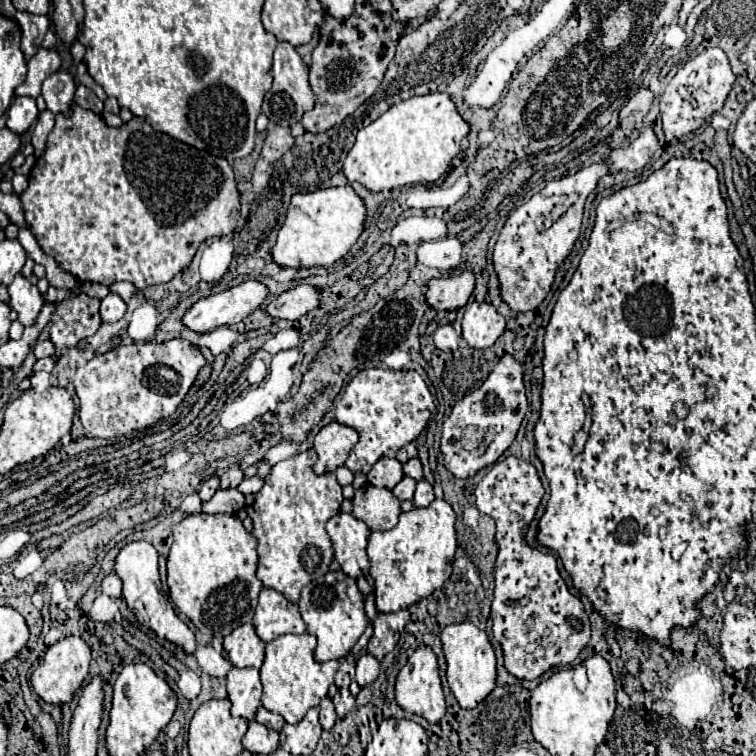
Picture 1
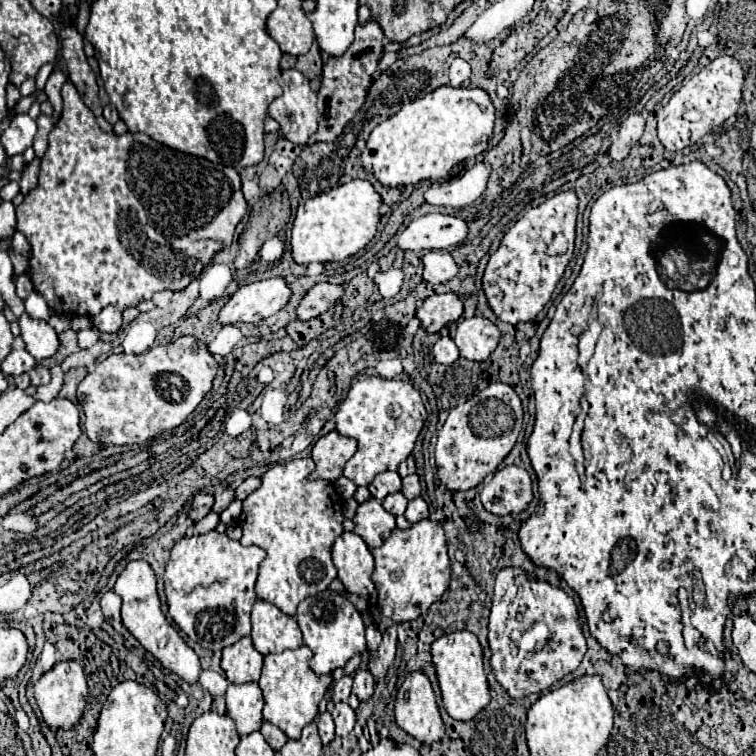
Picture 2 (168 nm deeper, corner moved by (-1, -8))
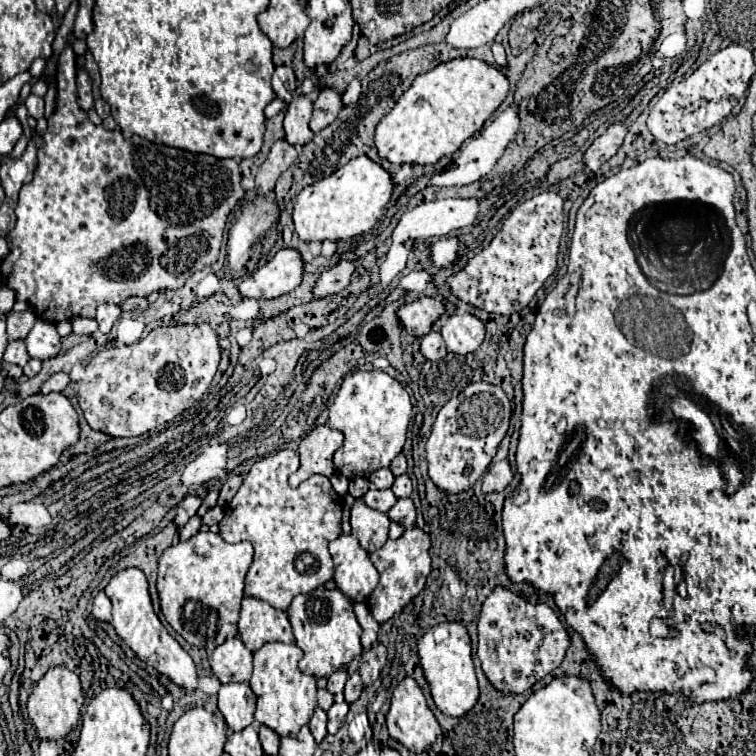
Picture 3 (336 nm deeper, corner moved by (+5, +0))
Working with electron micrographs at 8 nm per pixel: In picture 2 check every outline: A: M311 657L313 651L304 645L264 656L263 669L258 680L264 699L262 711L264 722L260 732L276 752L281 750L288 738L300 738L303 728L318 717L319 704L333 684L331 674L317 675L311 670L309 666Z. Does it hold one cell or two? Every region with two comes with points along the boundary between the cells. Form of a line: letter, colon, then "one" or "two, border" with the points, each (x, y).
A: two, border (264, 721), (266, 720), (276, 725), (288, 737)

